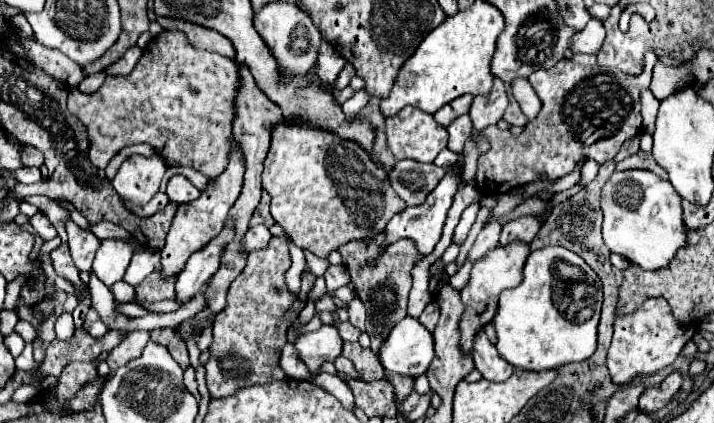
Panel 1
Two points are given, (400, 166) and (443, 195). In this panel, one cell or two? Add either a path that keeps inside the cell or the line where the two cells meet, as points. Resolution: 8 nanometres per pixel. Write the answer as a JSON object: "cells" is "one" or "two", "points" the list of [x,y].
{"cells":"two","points":[[408,206],[422,205],[422,202],[427,200],[427,197],[449,172]]}

